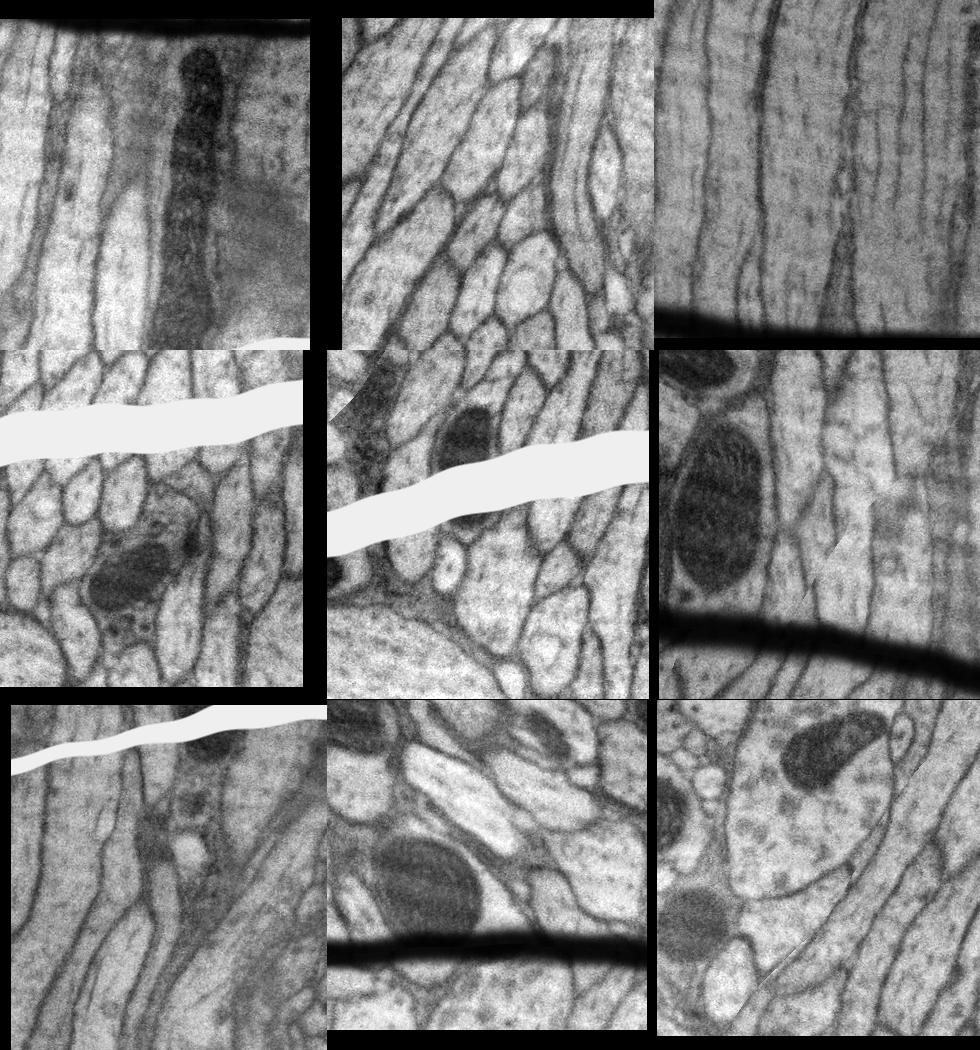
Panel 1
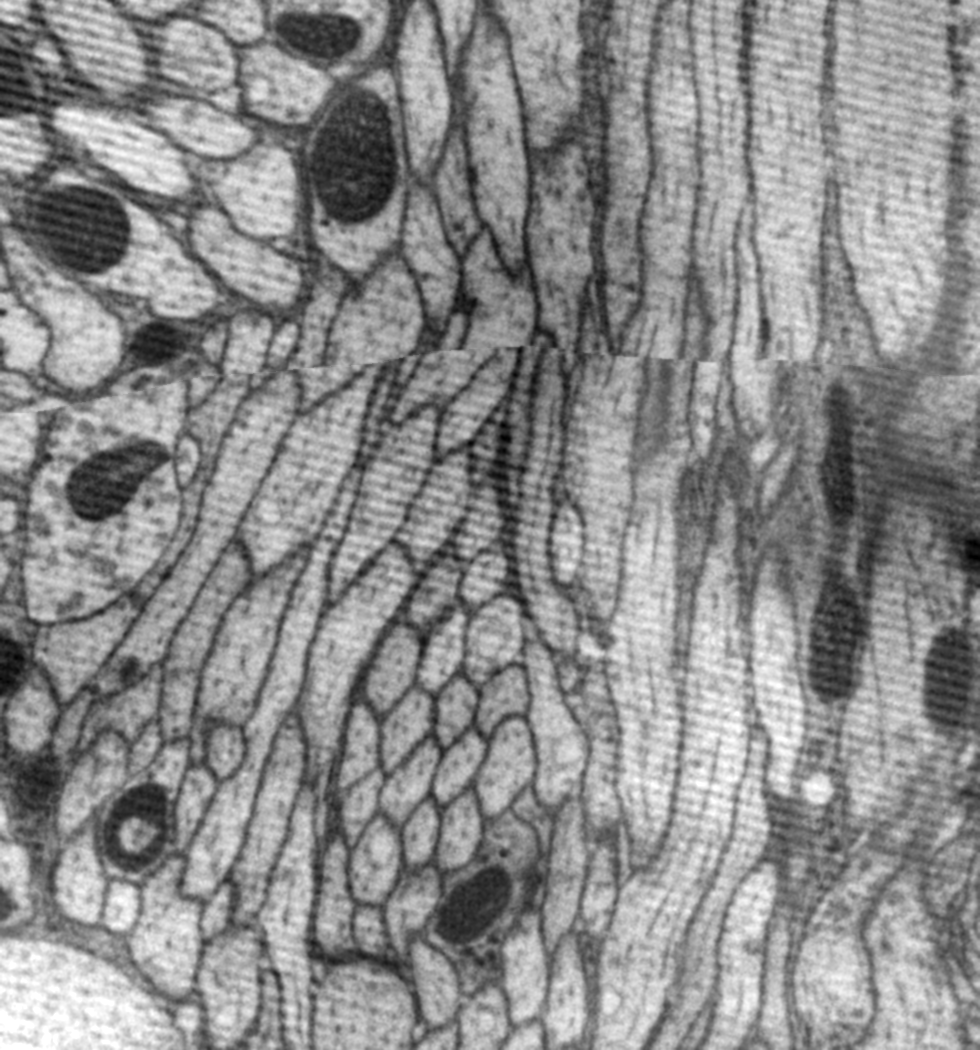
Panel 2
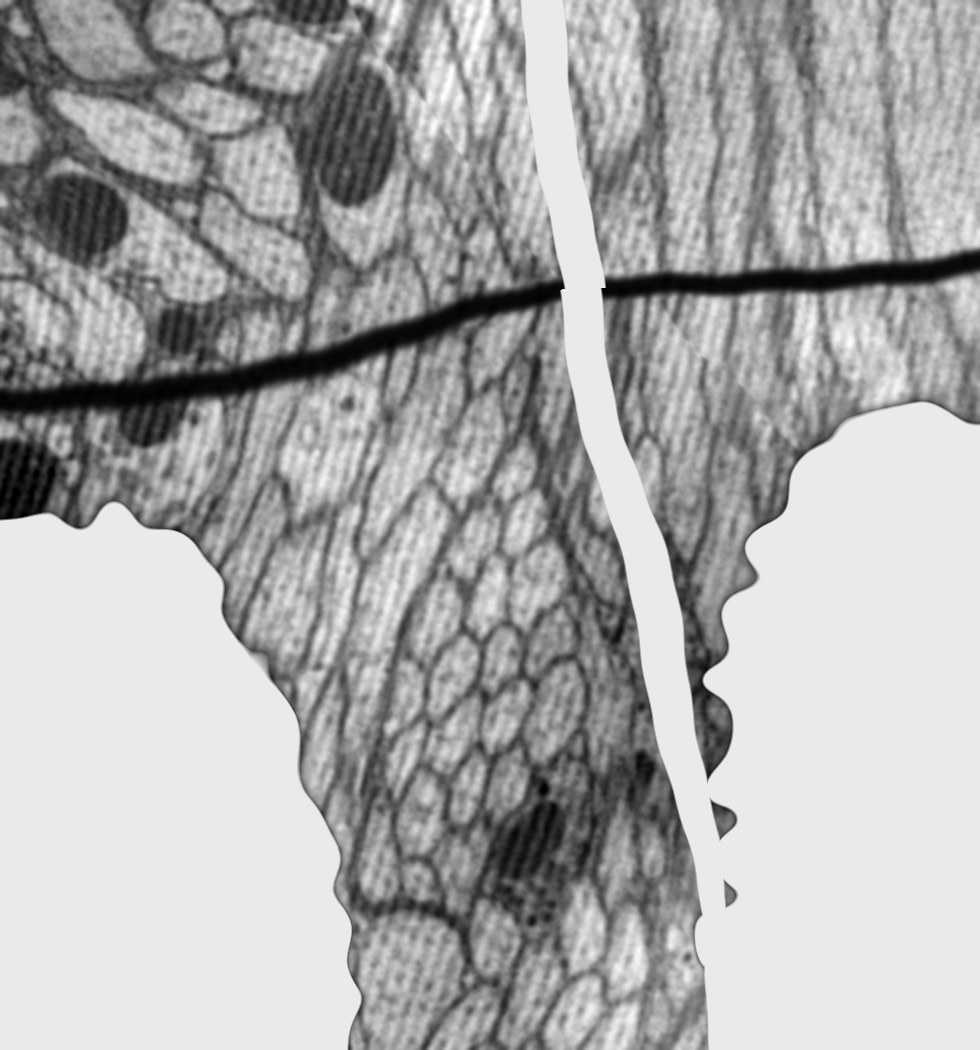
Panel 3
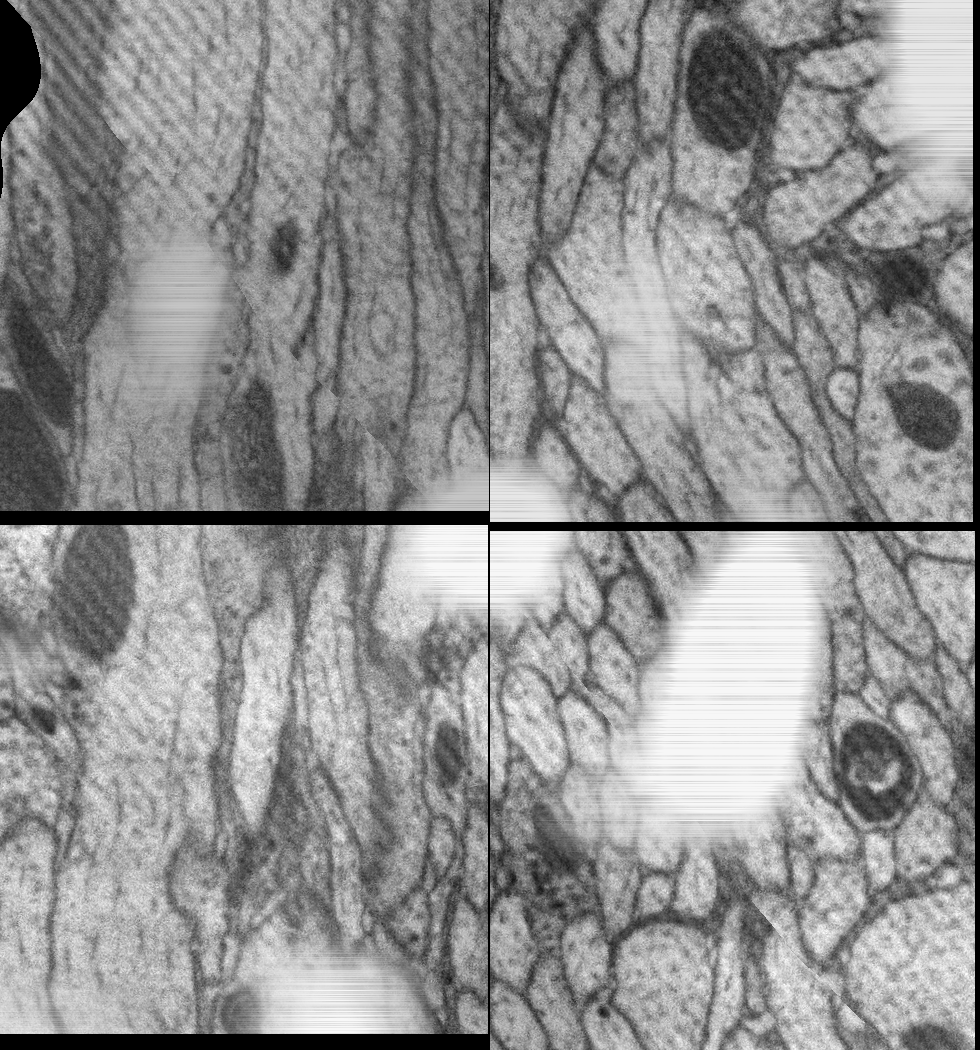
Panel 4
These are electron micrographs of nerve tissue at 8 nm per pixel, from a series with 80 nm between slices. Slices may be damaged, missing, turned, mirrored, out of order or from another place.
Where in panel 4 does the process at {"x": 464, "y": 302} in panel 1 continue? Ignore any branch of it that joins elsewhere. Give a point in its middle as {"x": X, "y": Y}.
{"x": 584, "y": 597}

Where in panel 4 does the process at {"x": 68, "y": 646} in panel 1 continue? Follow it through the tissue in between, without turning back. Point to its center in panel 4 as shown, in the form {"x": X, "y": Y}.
{"x": 585, "y": 948}

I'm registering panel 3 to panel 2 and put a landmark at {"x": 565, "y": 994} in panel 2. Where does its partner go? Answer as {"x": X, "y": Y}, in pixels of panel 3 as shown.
{"x": 628, "y": 931}

